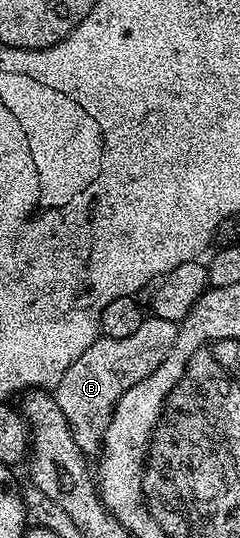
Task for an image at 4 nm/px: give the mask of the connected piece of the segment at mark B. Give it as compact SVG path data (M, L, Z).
M147 316L136 335L128 335L125 339L99 336L72 367L64 371L64 379L60 379L52 392L60 411L64 411L64 419L68 419L68 427L72 427L72 439L76 439L76 447L80 447L82 453L101 454L102 440L116 403L128 387L140 383L140 379L152 375L152 371L164 363L168 351L172 351L172 343L176 343L178 326L176 321Z

